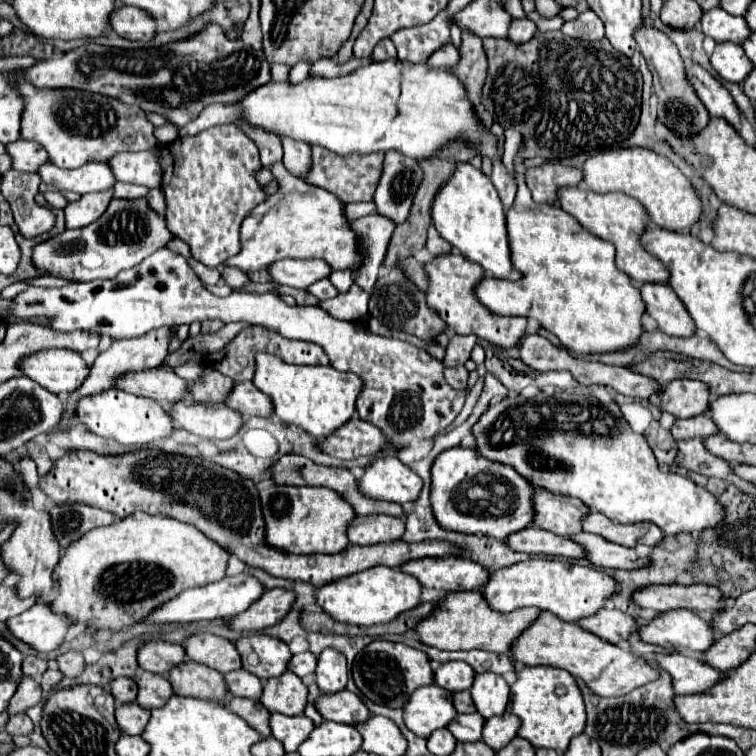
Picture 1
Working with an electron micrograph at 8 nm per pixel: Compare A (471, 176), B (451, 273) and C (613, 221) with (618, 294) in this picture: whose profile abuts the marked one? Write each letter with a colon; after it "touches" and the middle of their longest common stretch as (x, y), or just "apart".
A: touches (510, 257)
B: touches (489, 308)
C: touches (601, 239)

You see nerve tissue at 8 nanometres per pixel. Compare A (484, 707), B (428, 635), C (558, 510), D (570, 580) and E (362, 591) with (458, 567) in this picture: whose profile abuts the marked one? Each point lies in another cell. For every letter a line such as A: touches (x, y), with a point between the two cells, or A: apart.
A: apart
B: touches (464, 590)
C: apart
D: touches (487, 581)
E: touches (412, 575)

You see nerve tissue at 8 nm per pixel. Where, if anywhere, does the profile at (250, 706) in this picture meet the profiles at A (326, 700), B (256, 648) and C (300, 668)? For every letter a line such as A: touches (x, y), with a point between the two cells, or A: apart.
A: apart
B: apart
C: apart

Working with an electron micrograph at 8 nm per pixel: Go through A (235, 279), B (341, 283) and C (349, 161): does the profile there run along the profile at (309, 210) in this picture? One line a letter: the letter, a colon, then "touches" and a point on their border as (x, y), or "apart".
A: touches (235, 267)
B: touches (343, 270)
C: touches (324, 189)

